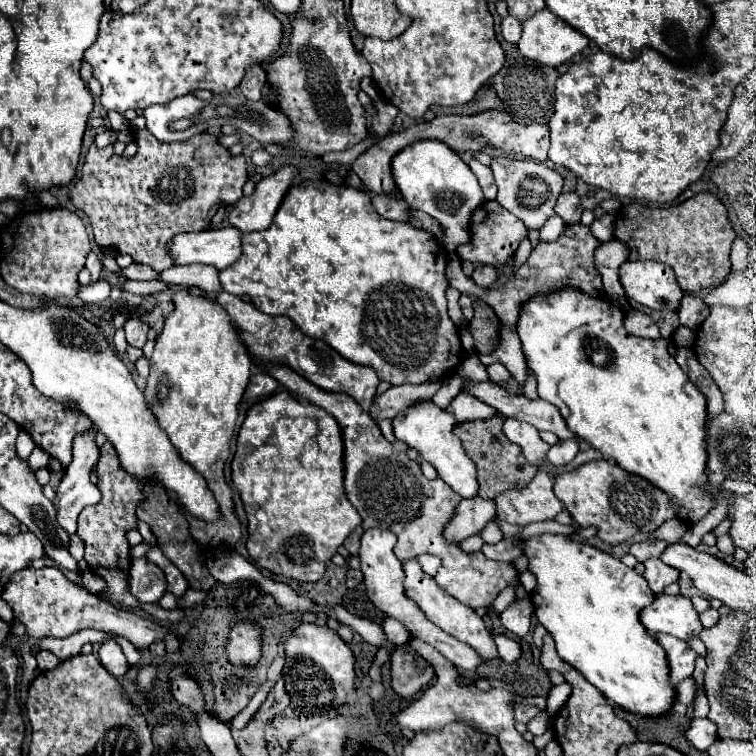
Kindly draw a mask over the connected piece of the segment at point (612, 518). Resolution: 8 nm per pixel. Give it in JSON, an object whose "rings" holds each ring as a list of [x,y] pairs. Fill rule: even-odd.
{"rings":[[[606,459],[588,461],[574,471],[556,475],[554,495],[566,505],[580,527],[598,527],[598,539],[608,545],[618,545],[636,533],[656,531],[664,521],[674,519],[678,509],[662,489]]]}

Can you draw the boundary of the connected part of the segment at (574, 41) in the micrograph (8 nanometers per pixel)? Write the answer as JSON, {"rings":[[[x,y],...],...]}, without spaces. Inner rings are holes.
{"rings":[[[542,9],[540,13],[534,13],[528,21],[522,23],[522,37],[518,41],[518,49],[528,59],[534,59],[534,61],[538,61],[542,65],[558,67],[558,65],[570,61],[582,49],[586,49],[588,43],[590,43],[590,39],[586,35],[576,31],[572,25],[568,25],[566,21],[562,21],[560,17],[556,17],[548,9]]]}

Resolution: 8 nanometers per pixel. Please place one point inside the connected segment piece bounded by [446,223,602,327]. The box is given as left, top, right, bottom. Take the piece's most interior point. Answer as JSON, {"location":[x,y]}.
{"location":[569,260]}

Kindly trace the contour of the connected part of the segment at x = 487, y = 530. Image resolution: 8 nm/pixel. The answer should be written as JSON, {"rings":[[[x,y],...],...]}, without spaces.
{"rings":[[[492,521],[492,523],[488,523],[484,529],[482,529],[482,539],[484,539],[484,543],[498,543],[500,539],[502,539],[502,531],[500,531],[500,527]]]}

